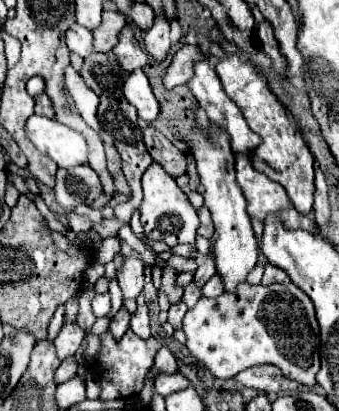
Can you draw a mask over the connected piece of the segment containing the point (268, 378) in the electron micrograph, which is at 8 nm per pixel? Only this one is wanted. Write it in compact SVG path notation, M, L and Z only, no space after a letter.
M275 365L249 367L249 369L241 371L235 377L235 381L245 385L245 387L249 387L249 389L267 393L267 395L271 395L271 393L291 393L291 391L299 389L299 383L287 379L281 373L281 369L277 369Z

